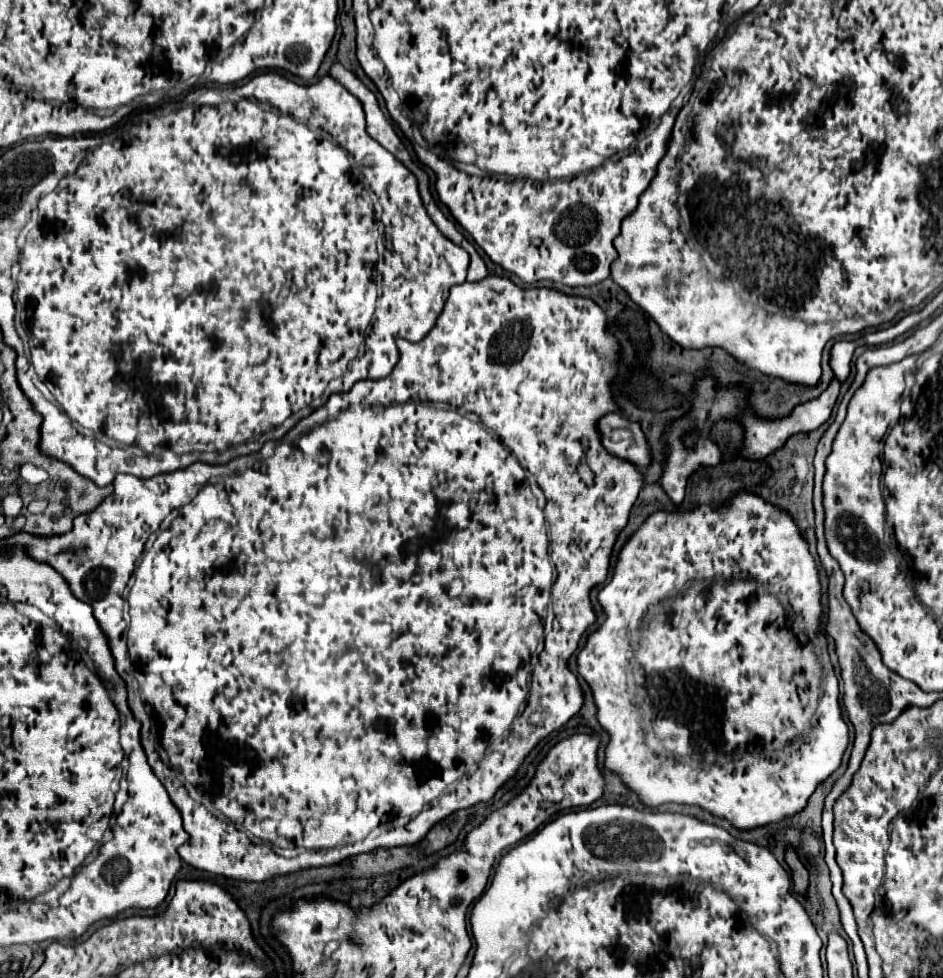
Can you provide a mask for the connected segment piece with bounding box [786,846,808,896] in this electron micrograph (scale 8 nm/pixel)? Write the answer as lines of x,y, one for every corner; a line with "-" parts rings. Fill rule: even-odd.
792,846
786,850
786,862
792,870
792,882
794,882
794,890
802,896
806,896
808,890
808,870
802,866
802,862
798,860
796,852
792,850

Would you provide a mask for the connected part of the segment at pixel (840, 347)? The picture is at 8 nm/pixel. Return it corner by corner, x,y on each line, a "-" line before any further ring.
836,342
832,348
830,366
840,382
844,382
850,376
850,362
854,350
856,350
856,342

